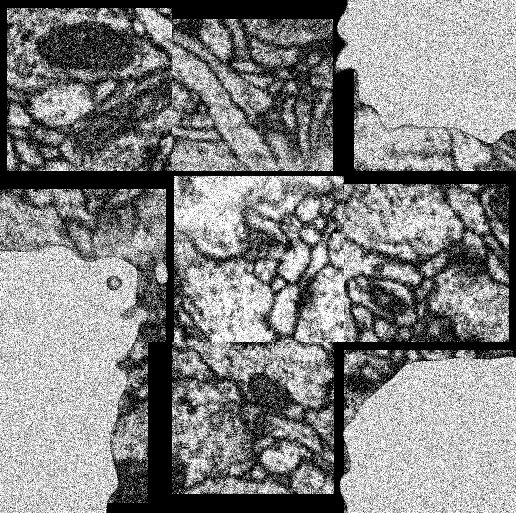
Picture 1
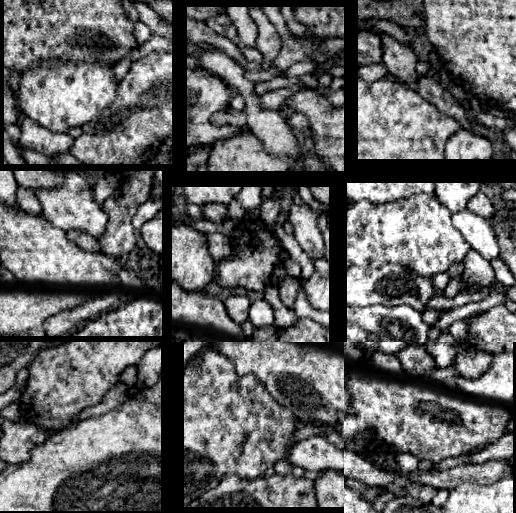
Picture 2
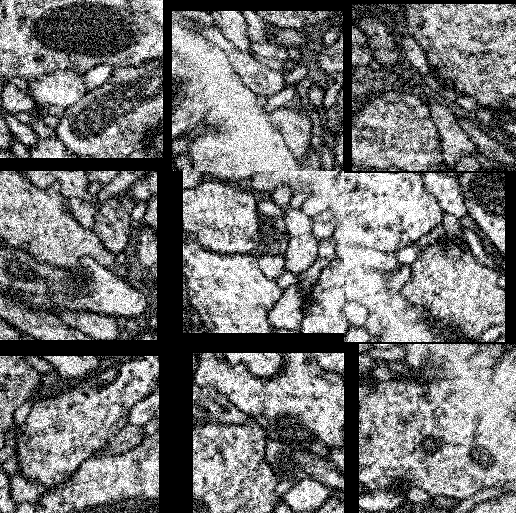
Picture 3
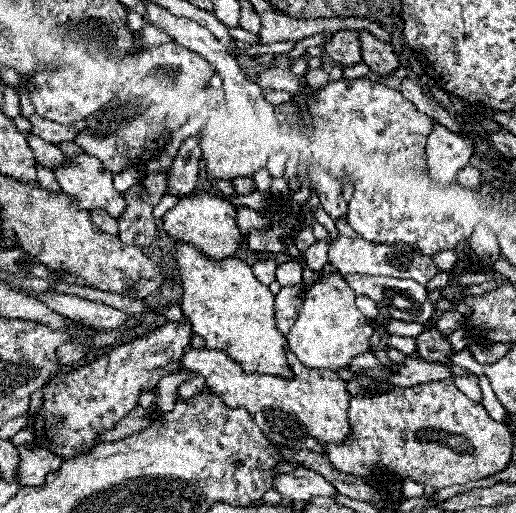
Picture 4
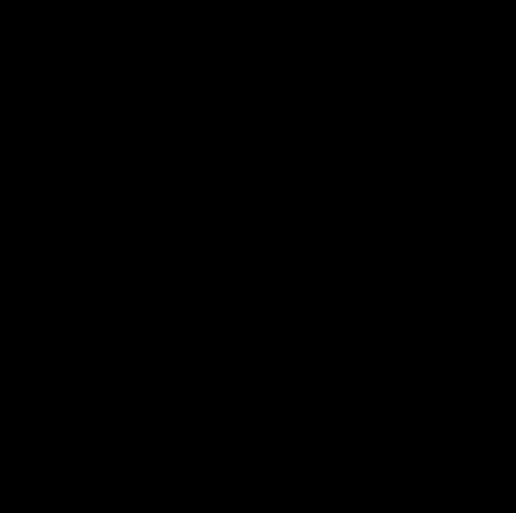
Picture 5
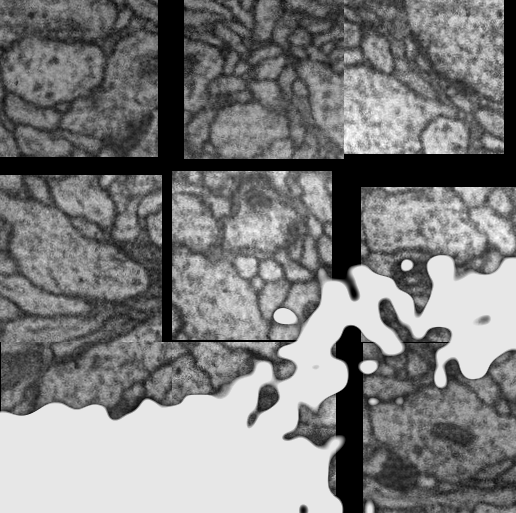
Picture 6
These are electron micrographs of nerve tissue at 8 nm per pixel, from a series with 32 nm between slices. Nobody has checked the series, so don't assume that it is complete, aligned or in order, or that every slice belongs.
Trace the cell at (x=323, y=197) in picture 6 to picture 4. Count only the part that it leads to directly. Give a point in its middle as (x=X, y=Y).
(x=332, y=191)

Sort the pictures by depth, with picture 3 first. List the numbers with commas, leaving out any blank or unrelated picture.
3, 1, 4, 2, 6

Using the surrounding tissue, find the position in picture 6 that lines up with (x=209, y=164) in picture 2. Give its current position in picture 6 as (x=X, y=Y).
(x=208, y=131)

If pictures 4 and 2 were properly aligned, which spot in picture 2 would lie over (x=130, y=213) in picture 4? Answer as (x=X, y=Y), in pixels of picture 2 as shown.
(x=108, y=226)

